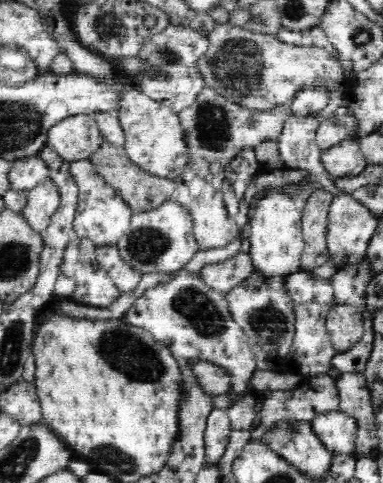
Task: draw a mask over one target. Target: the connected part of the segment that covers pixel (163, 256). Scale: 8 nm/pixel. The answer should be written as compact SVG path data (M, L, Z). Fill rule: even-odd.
M174 199L144 214L133 214L130 229L119 239L116 247L122 261L142 275L177 272L199 251L190 214Z

